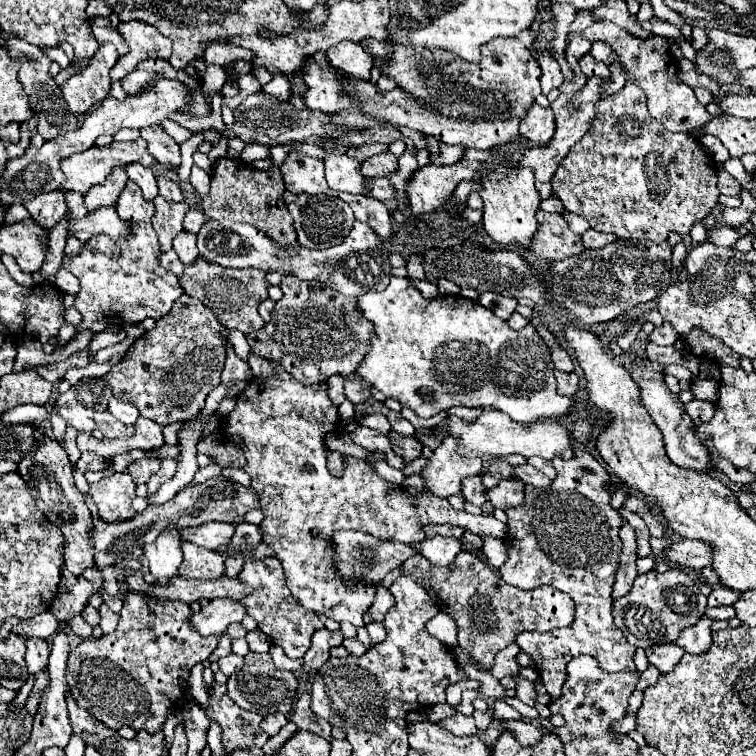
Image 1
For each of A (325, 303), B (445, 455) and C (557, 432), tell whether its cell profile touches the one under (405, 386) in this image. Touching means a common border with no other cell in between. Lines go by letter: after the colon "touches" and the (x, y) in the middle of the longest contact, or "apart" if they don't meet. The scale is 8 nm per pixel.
A: touches (372, 333)
B: apart
C: touches (523, 423)

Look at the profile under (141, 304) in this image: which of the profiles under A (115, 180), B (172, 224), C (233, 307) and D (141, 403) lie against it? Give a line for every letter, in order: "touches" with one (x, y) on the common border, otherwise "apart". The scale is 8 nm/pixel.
A: touches (121, 192)
B: touches (154, 229)
C: touches (180, 285)
D: touches (172, 307)

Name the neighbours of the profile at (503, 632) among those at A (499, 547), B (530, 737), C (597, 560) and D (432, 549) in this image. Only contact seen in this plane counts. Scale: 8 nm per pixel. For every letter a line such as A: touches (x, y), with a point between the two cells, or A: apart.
A: touches (491, 567)
B: apart
C: touches (532, 589)
D: touches (438, 565)

